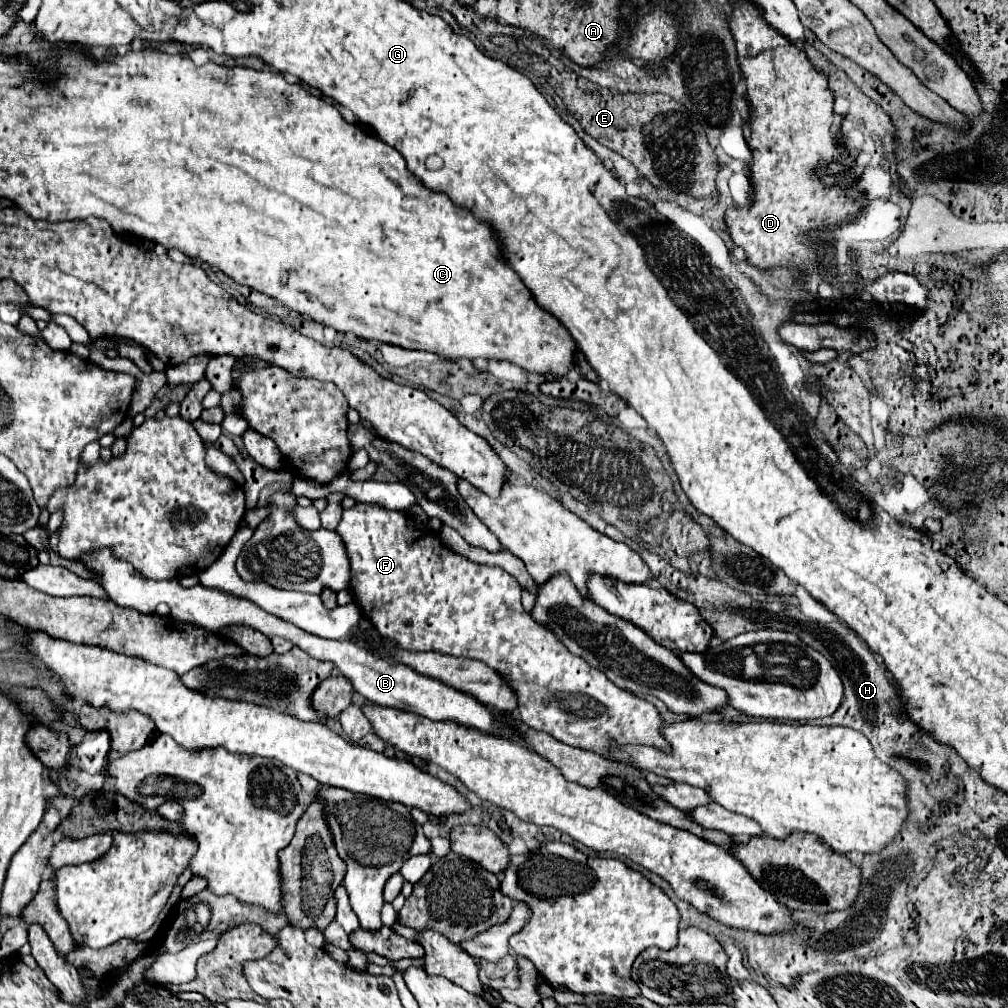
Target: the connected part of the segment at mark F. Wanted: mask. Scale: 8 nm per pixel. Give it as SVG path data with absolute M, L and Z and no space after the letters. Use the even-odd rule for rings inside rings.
M357 503L355 507L351 509L345 509L343 511L343 519L341 523L337 525L335 529L345 547L347 547L347 553L349 553L349 561L351 561L351 591L353 591L353 597L355 601L359 603L361 607L361 613L371 619L375 623L375 629L379 631L379 635L383 637L393 637L393 641L397 641L397 645L401 645L403 649L407 651L437 651L437 653L443 653L443 655L455 655L455 657L469 657L469 659L477 659L477 661L483 661L487 663L489 667L493 667L495 671L499 671L507 681L509 685L517 691L517 697L519 697L519 715L521 715L521 721L535 729L535 731L543 731L543 733L549 733L551 737L555 737L557 741L565 743L565 745L571 745L571 747L579 747L579 749L589 749L601 757L605 757L605 751L609 751L613 745L611 741L617 745L617 747L623 747L623 745L653 745L655 749L659 749L661 753L669 753L671 751L671 745L667 743L667 739L661 735L661 717L657 713L657 709L645 701L645 699L639 699L637 695L629 693L629 691L623 691L619 689L613 681L609 681L605 677L605 673L601 673L599 669L593 669L589 667L589 663L573 653L569 653L565 649L565 645L561 645L561 641L557 641L557 637L553 637L553 633L549 633L549 629L545 629L543 625L535 623L535 619L525 613L525 609L521 607L521 587L517 585L517 581L507 573L503 571L501 567L489 567L489 565L477 565L477 563L471 563L469 559L465 559L463 555L447 549L441 539L439 539L439 533L431 531L431 529L409 529L407 527L407 517L403 511L391 511L391 509L383 509L379 505L371 505L371 503Z

